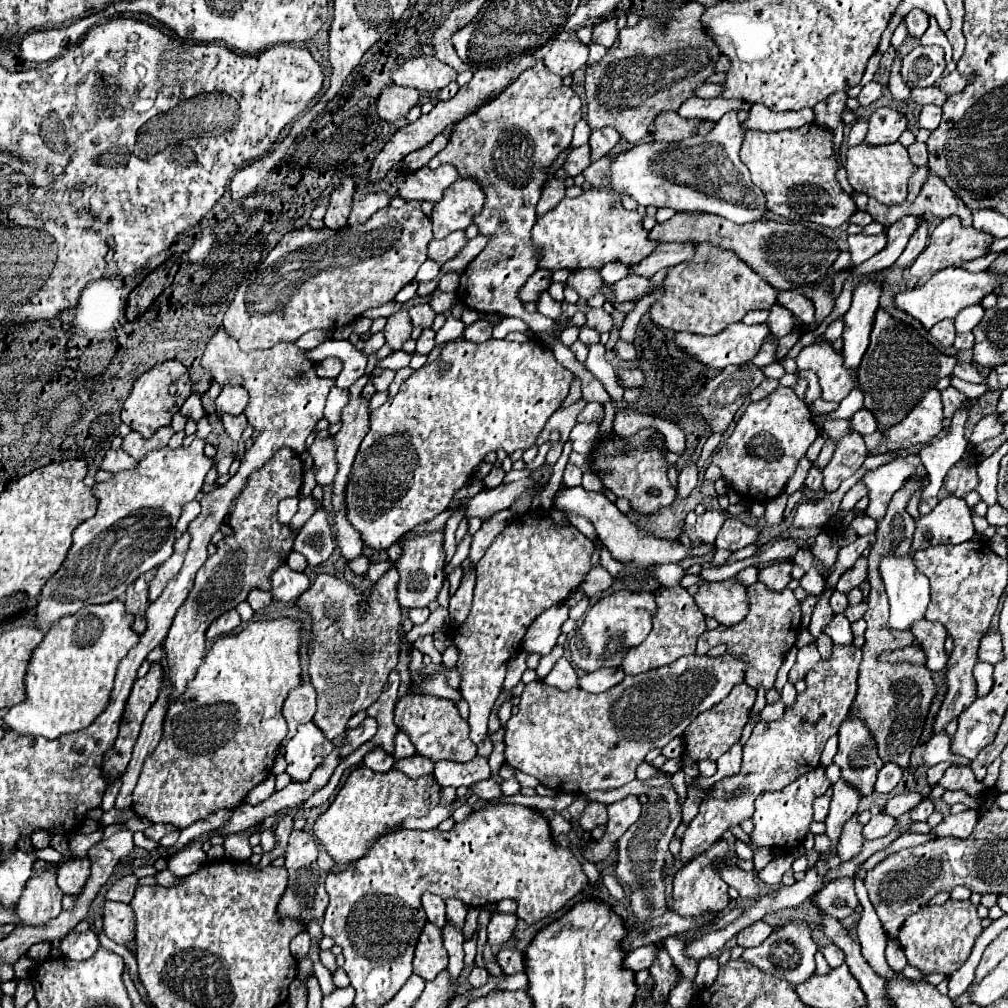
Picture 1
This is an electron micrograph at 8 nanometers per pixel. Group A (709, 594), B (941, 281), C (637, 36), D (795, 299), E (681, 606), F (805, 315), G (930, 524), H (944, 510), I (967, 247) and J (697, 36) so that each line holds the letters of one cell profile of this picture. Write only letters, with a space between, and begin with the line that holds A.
A
B
C J
D F
E
G H
I

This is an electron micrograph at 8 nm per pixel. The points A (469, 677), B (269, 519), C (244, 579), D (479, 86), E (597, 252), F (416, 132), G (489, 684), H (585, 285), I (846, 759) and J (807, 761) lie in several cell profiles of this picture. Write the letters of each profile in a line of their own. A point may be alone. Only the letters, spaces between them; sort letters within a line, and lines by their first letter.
A G
B C
D F
E
H
I
J

